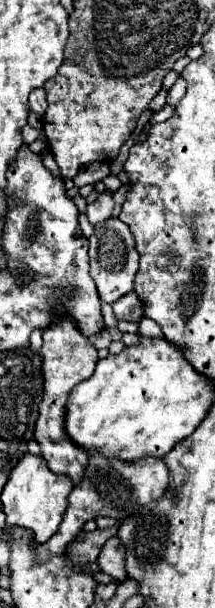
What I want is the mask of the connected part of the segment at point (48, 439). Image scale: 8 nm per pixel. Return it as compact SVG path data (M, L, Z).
M58 322L58 326L50 326L44 334L44 346L40 348L40 358L42 358L42 376L44 376L44 398L40 406L40 414L36 420L34 428L34 438L40 444L40 452L46 458L48 466L56 474L68 474L74 482L82 478L82 470L86 466L86 454L88 450L78 446L76 442L70 440L66 434L66 404L70 398L72 388L82 382L84 378L90 378L94 374L98 354L96 348L88 338L82 338L70 322Z

